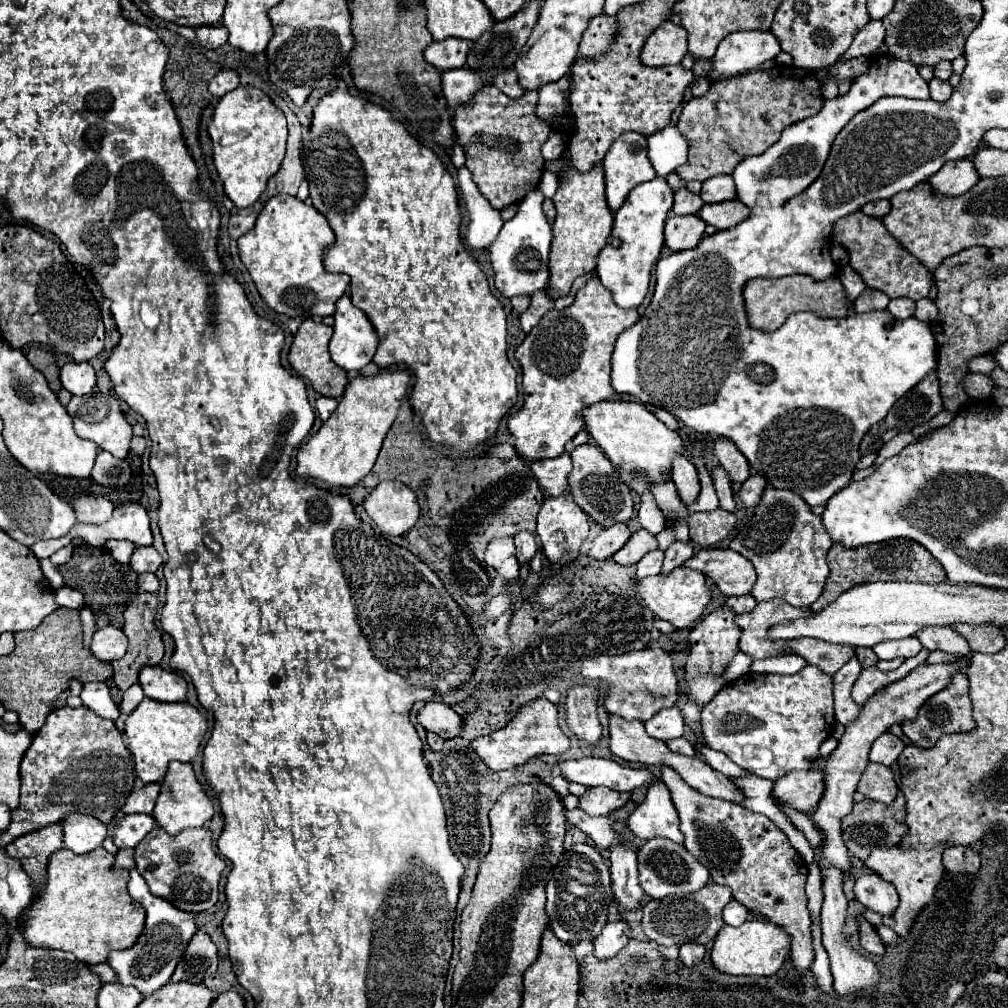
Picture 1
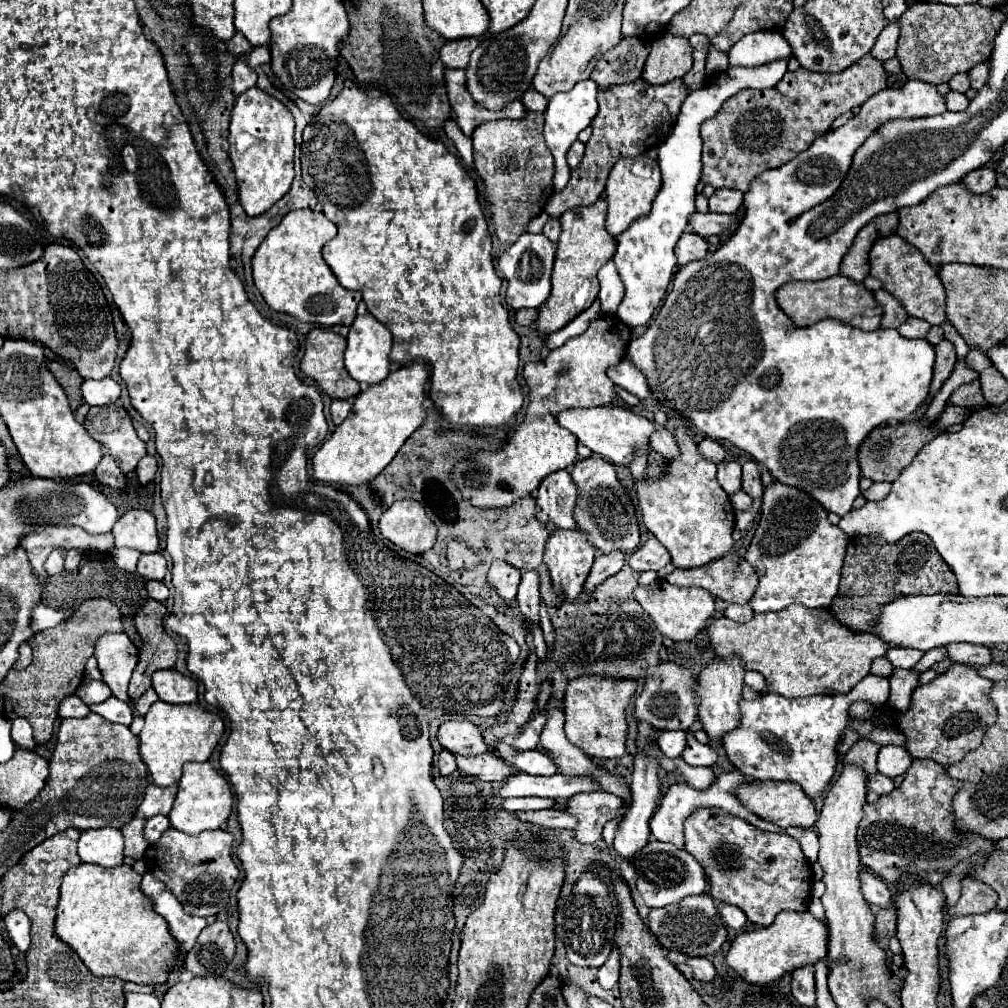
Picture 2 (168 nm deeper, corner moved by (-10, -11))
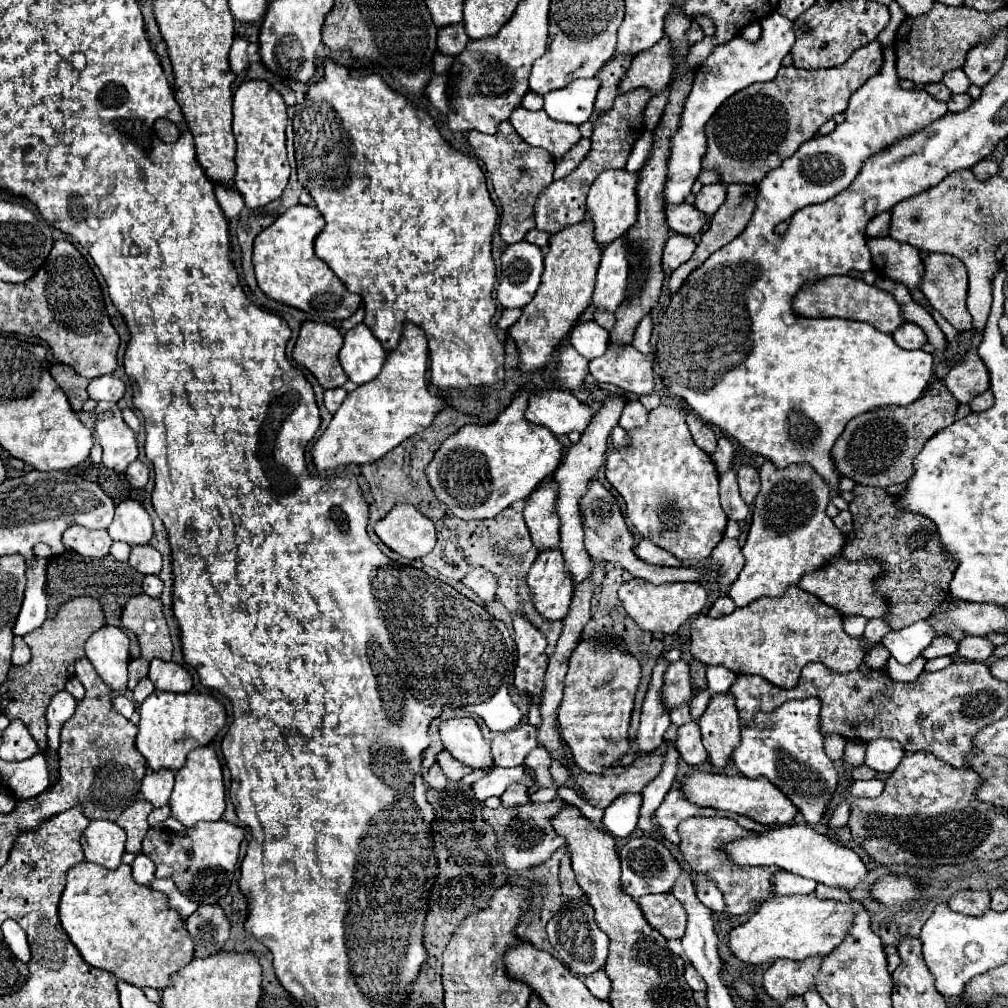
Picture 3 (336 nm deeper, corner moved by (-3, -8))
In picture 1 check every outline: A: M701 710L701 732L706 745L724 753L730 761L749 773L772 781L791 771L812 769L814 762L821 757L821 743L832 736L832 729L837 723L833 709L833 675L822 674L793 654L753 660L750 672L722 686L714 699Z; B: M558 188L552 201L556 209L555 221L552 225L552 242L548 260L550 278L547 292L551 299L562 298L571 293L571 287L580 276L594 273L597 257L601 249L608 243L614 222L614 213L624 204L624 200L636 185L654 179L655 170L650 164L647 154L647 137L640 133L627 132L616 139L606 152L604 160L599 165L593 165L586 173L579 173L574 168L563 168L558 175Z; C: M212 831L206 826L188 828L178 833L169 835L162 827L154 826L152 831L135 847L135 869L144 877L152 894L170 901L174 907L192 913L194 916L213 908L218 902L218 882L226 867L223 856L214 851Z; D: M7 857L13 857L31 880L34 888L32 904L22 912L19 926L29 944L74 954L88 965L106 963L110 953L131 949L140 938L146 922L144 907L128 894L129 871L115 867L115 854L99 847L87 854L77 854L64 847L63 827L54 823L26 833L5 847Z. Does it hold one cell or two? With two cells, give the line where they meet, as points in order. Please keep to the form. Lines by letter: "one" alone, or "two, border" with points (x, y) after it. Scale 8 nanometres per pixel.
A: two, border (807, 665), (790, 674), (750, 672)
B: two, border (601, 164), (604, 177), (604, 198), (607, 205), (614, 212)
C: one
D: two, border (64, 847), (56, 850), (49, 857), (46, 867), (46, 882), (34, 895)

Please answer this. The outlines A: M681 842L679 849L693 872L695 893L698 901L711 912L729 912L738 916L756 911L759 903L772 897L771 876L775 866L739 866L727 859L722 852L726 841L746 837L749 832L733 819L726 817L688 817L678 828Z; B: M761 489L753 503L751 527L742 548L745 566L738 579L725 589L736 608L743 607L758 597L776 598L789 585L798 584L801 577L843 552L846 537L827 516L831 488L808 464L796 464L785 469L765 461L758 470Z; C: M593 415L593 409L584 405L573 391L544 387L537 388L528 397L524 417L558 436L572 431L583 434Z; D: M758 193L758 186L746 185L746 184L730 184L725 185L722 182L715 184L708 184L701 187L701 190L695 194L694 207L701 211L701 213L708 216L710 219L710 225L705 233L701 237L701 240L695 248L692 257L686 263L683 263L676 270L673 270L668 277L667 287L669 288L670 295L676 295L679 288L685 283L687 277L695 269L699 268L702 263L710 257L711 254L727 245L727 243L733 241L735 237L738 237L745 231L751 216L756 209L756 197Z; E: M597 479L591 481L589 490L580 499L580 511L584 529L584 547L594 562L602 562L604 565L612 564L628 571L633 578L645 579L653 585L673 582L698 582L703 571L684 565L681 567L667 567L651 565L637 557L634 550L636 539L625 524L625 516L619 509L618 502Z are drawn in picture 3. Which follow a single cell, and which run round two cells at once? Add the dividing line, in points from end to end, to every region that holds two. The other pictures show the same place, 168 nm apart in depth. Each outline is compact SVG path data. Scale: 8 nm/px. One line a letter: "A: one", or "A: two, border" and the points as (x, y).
A: two, border (693, 873), (702, 872), (716, 884), (716, 887), (722, 894), (726, 911)
B: one
C: one
D: two, border (727, 186), (724, 201), (711, 218)
E: one

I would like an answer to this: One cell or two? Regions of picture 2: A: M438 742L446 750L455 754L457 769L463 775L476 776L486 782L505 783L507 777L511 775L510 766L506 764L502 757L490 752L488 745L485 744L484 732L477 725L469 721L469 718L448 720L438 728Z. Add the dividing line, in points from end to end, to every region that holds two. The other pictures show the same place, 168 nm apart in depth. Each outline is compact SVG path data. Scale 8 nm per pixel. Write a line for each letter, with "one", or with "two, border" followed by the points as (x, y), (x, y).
A: two, border (487, 751), (481, 754), (455, 755)

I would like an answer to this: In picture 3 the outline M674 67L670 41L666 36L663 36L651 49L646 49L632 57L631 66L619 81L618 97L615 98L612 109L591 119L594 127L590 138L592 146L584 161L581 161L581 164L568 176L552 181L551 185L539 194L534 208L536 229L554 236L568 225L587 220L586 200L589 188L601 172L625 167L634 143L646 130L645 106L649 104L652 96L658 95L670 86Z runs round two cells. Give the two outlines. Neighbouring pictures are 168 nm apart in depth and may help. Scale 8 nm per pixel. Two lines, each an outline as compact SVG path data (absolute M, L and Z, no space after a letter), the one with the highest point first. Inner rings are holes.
M663 36L651 49L632 57L631 66L619 81L618 94L642 88L650 96L658 95L670 86L674 67L670 41Z
M642 88L618 94L611 110L591 119L594 128L590 138L592 143L590 151L574 171L560 180L552 181L551 185L539 194L534 208L536 229L545 231L549 236L554 236L568 225L583 223L587 220L586 200L589 188L601 172L625 167L634 143L646 130L644 110L651 98L648 90Z

